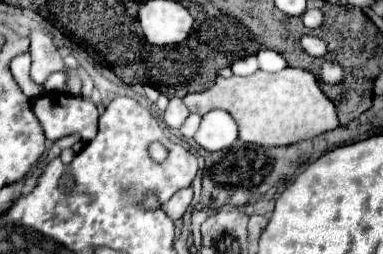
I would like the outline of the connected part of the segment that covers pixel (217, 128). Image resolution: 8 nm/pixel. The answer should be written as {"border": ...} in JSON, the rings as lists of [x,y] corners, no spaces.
{"border":[[[209,111],[203,115],[195,141],[207,151],[229,149],[237,141],[237,123],[227,111]]]}

